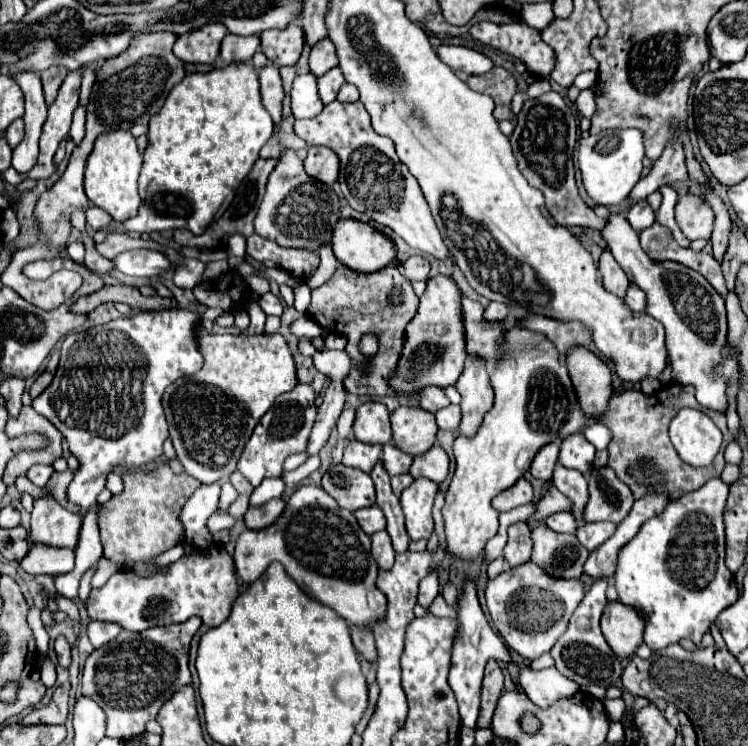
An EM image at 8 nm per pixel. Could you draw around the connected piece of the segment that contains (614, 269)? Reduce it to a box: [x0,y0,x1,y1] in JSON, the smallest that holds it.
[598,247,630,297]

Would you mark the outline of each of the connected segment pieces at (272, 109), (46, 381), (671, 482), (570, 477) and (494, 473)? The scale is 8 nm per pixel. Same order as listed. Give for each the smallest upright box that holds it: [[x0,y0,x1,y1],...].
[[260,65,284,125],[30,355,58,399],[598,383,732,499],[552,465,588,525],[442,327,586,561]]

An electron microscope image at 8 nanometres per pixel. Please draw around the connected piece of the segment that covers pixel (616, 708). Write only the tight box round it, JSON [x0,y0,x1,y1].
[603,698,626,721]

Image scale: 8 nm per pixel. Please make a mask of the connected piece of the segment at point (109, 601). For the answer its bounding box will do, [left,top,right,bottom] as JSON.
[86,543,238,631]

